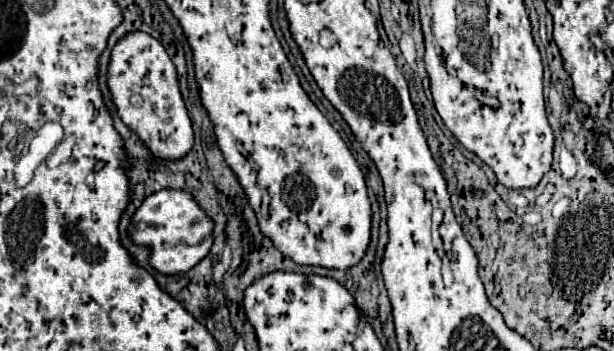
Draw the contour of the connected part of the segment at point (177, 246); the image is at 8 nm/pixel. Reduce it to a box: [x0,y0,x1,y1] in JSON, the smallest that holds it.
[131,189,213,273]

